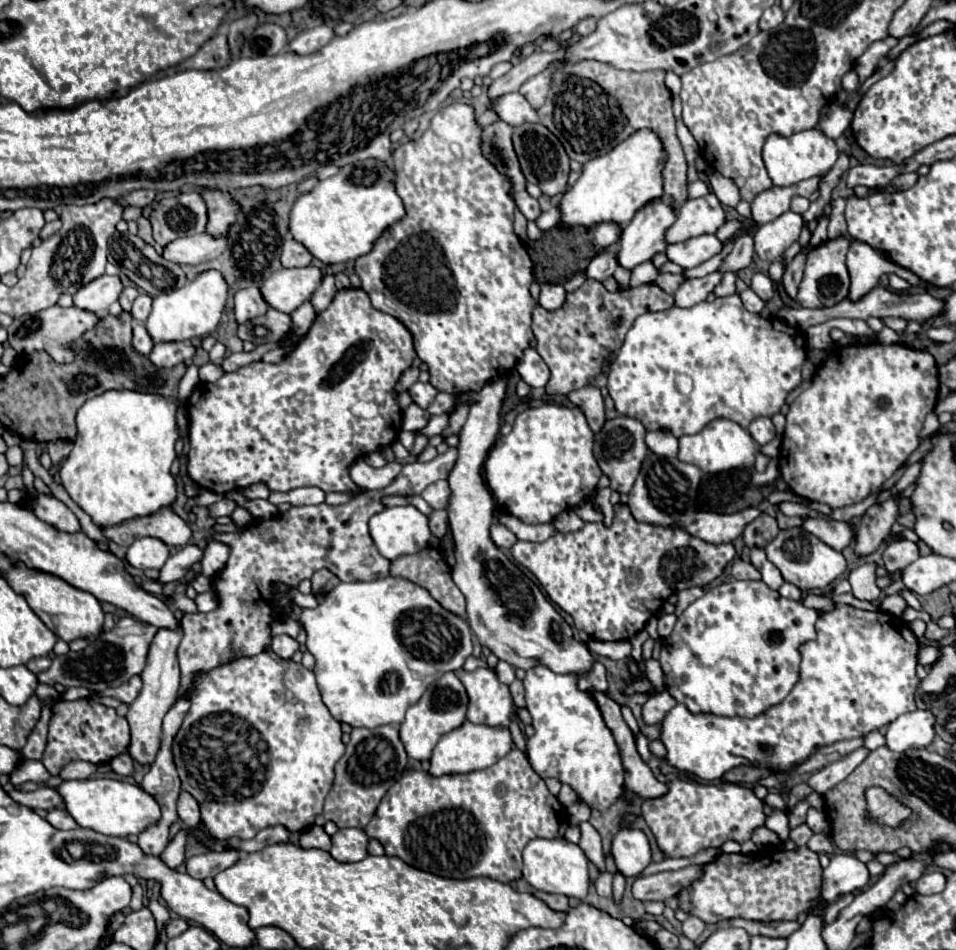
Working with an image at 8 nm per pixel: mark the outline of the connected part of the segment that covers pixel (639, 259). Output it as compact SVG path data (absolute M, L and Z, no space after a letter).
M658 198L636 212L632 222L622 230L618 264L632 272L638 264L650 262L666 250L666 230L674 224L676 214L668 200Z

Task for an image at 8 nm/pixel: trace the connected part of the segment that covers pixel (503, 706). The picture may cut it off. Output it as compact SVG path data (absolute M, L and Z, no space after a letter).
M476 668L474 672L456 670L456 676L468 690L470 704L466 718L474 724L486 724L492 728L508 728L514 712L514 702L506 684L488 668Z

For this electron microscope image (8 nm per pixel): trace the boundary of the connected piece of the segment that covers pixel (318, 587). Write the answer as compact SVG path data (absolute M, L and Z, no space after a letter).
M318 570L314 576L312 576L312 592L318 596L320 592L330 592L340 580L330 572L330 570Z

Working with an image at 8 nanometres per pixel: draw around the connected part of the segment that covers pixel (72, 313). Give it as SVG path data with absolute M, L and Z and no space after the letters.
M52 306L46 308L34 316L20 316L16 318L10 328L8 328L8 342L10 346L18 352L18 354L30 354L34 350L44 350L48 352L58 364L68 364L76 358L72 344L86 334L88 330L96 328L96 322L100 322L100 318L88 310L80 310L76 306L72 308L62 308L62 306Z

